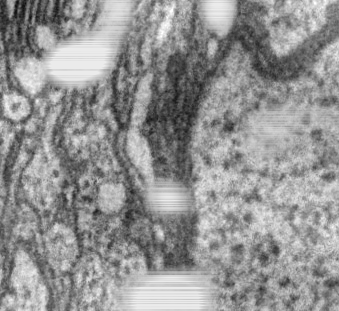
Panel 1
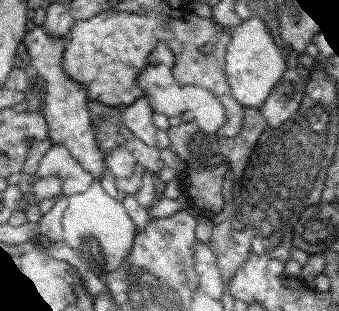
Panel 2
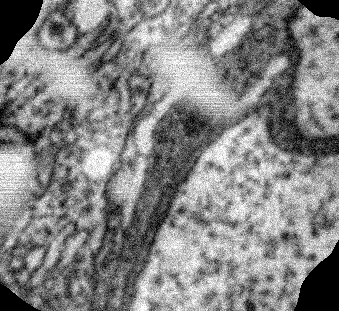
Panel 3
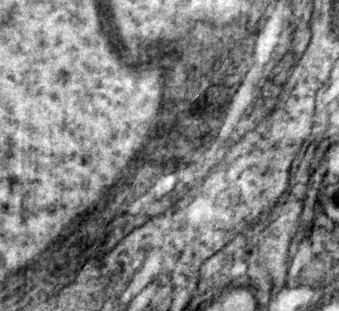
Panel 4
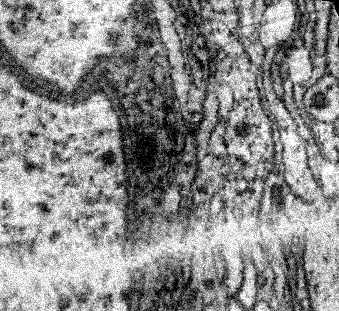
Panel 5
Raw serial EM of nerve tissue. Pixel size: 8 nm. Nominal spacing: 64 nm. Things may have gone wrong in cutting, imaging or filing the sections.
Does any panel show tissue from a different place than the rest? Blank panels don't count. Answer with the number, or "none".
2

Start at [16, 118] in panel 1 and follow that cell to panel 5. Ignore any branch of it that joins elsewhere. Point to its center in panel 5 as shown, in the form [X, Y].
[323, 101]

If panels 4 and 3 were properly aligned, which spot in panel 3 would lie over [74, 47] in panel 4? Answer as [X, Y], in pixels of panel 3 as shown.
[312, 188]

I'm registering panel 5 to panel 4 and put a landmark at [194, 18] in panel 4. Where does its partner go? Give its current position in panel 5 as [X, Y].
[93, 19]

